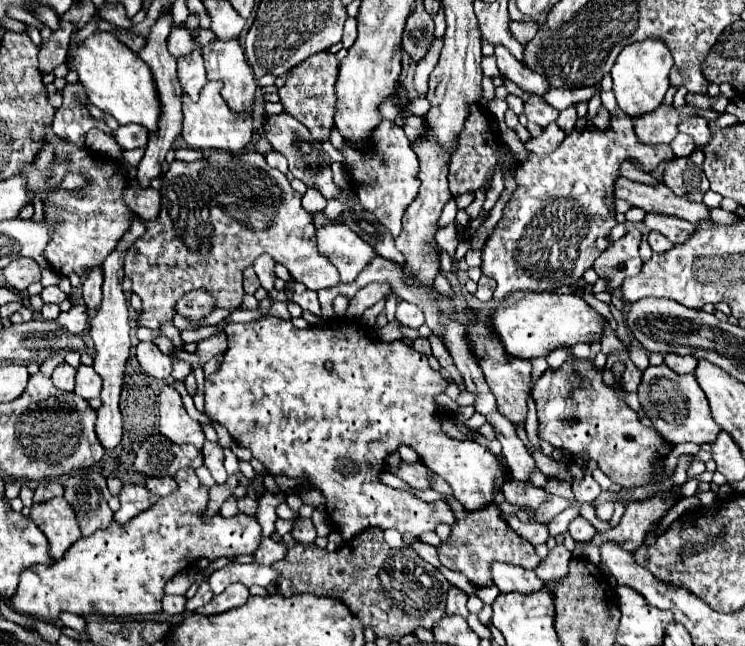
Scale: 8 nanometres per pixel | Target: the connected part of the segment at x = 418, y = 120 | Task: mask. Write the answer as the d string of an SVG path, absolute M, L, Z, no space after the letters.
M406 116L404 118L404 132L406 132L406 138L414 144L414 142L420 142L420 134L424 134L426 130L426 118L424 116Z

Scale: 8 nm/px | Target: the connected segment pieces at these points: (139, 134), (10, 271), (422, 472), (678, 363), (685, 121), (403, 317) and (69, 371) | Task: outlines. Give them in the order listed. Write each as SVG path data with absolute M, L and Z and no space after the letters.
M124 124L118 130L114 130L112 136L124 150L146 148L146 142L148 142L148 132L144 132L140 124Z
M16 258L4 268L4 278L12 288L22 292L28 284L40 280L40 266L32 258Z
M402 462L400 470L392 470L392 472L398 474L398 478L408 482L416 490L430 490L430 486L434 482L432 470L428 466L424 466L422 462L418 462L418 464L404 464Z
M666 354L666 356L664 356L664 364L677 374L692 373L692 370L696 368L697 361L698 358L692 355L681 356L676 354Z
M688 116L688 118L682 118L680 124L678 124L678 130L690 134L694 138L694 142L696 142L698 148L706 146L708 140L710 140L708 120L704 120L704 116Z
M404 300L398 302L396 318L398 318L398 322L402 322L402 324L406 324L410 328L418 328L418 326L424 324L424 314L414 304L404 302Z
M64 362L64 364L58 364L54 368L52 382L54 382L56 388L66 390L66 392L72 392L74 390L74 376L76 376L76 370Z

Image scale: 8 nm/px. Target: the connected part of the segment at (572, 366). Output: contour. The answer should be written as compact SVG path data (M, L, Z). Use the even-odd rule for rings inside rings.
M576 358L574 362L566 360L558 370L548 368L532 388L540 422L538 436L556 448L568 450L572 456L586 452L612 482L622 484L626 490L662 480L658 472L670 446L658 438L654 428L646 428L638 414L620 398L620 392L624 392L622 378L612 372L614 384L606 384L602 378L604 372L612 370L594 368L586 358ZM652 464L658 466L656 476L648 478Z

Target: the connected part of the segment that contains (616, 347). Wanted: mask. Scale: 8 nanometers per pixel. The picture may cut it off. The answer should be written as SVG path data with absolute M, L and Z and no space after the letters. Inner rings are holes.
M608 322L604 325L603 338L601 341L601 350L608 356L612 351L623 351L625 347L618 340L615 332L610 328Z

